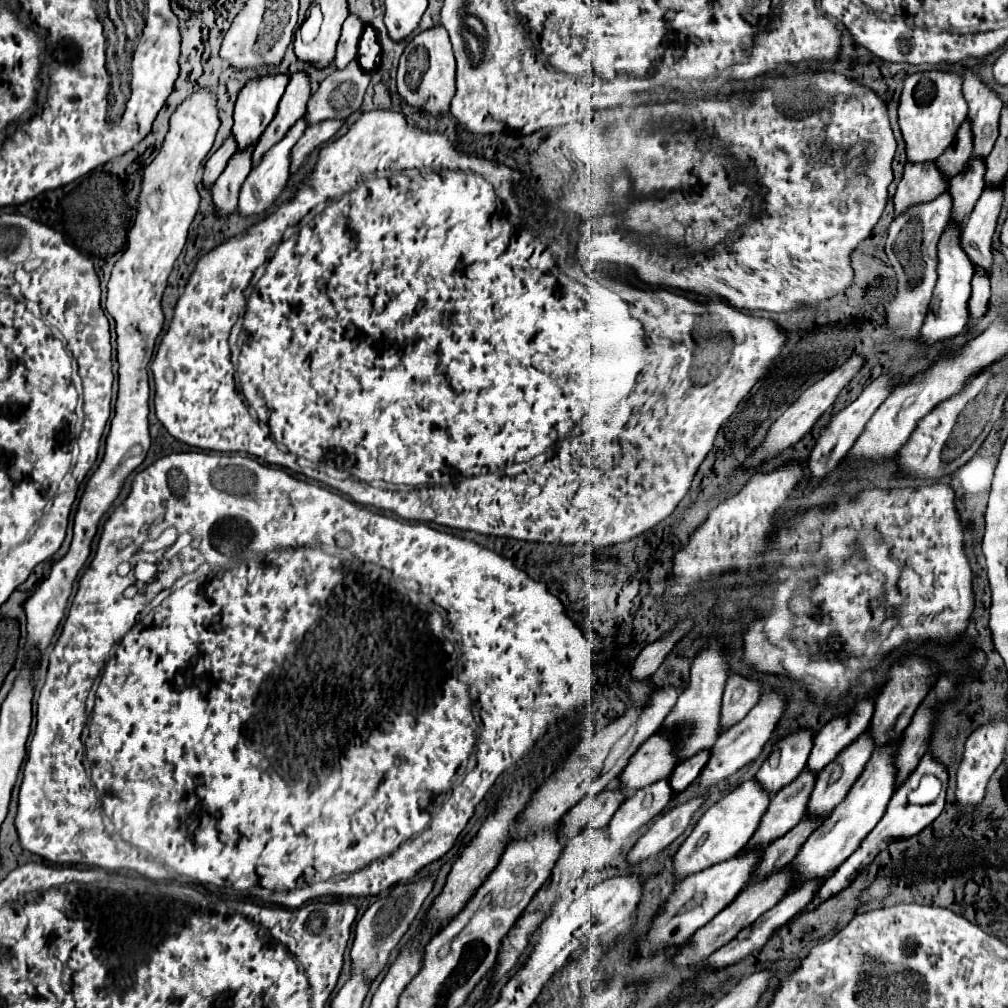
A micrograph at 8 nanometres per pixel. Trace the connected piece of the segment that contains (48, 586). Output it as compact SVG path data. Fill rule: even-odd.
M197 90L189 96L171 116L171 128L165 136L161 154L145 168L143 190L139 196L139 214L135 224L129 228L127 248L123 256L117 260L107 294L107 312L115 320L117 330L117 360L119 360L119 396L115 404L115 418L111 420L111 432L105 440L105 456L99 464L99 470L89 478L87 488L81 496L77 514L75 514L75 534L71 542L71 550L63 560L59 560L49 578L39 586L39 590L25 602L27 614L27 638L25 652L37 650L37 658L27 658L23 666L31 668L31 680L37 682L41 658L45 648L51 644L51 638L65 616L65 608L69 596L73 592L73 582L87 562L91 554L91 542L97 534L99 522L103 514L111 508L115 498L119 496L127 476L145 460L147 450L151 446L149 436L149 372L147 366L151 362L155 340L161 334L165 316L161 310L161 298L167 288L167 278L173 270L177 256L181 254L189 226L199 208L199 192L197 192L197 176L201 174L203 160L209 154L215 132L219 128L217 116L217 98L215 92ZM141 446L139 454L131 450Z

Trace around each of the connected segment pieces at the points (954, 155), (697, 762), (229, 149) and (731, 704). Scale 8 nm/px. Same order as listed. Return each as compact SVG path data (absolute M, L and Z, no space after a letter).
M963 122L959 132L957 132L957 140L951 144L951 148L947 148L937 158L937 166L945 174L947 180L951 180L961 170L965 170L965 164L971 158L971 150L973 150L973 134L969 130L969 124Z
M705 748L705 750L701 750L699 754L693 754L689 760L679 762L677 768L673 770L671 778L669 778L673 790L675 790L675 792L685 790L685 788L687 788L687 786L701 774L701 770L705 768L707 760L709 760L709 750Z
M229 136L225 144L207 160L205 170L203 170L203 184L207 188L211 188L211 184L215 184L215 180L221 176L221 172L225 170L225 164L235 154L235 150L237 150L237 142L233 140L233 136Z
M731 676L723 692L721 706L721 730L731 728L759 702L761 682L747 676Z

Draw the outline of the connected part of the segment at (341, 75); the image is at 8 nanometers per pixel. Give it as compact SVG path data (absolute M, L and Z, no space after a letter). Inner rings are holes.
M355 60L345 70L331 72L307 102L307 126L323 120L345 120L361 106L367 86L369 74Z

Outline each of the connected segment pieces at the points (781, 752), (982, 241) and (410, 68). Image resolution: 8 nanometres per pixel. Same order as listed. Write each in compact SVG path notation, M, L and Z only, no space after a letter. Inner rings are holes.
M801 728L781 738L757 772L757 780L763 784L763 788L769 788L769 792L773 794L793 782L807 764L815 736L815 730Z
M985 188L979 202L973 208L973 214L967 216L965 228L961 232L961 248L965 248L969 262L973 264L973 268L983 268L985 272L989 272L993 264L991 238L997 226L1001 202L1003 202L1001 188L997 190Z
M435 26L431 30L415 36L399 60L397 70L397 92L399 96L419 112L441 116L449 112L451 98L455 96L455 58L449 42L449 34L443 26ZM413 76L419 76L419 82L413 84Z

